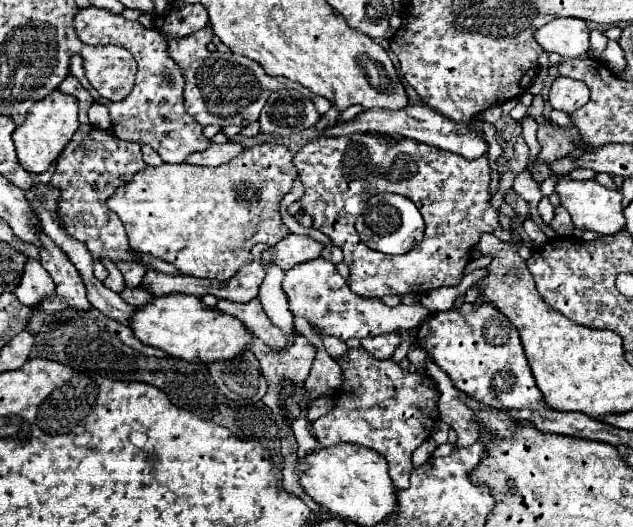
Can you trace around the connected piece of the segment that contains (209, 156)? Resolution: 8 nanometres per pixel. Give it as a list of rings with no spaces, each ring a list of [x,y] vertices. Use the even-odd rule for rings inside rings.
[[[226,142],[226,144],[210,144],[204,152],[196,152],[188,156],[190,164],[200,166],[220,166],[224,162],[230,162],[238,154],[242,154],[246,148],[238,142]]]

